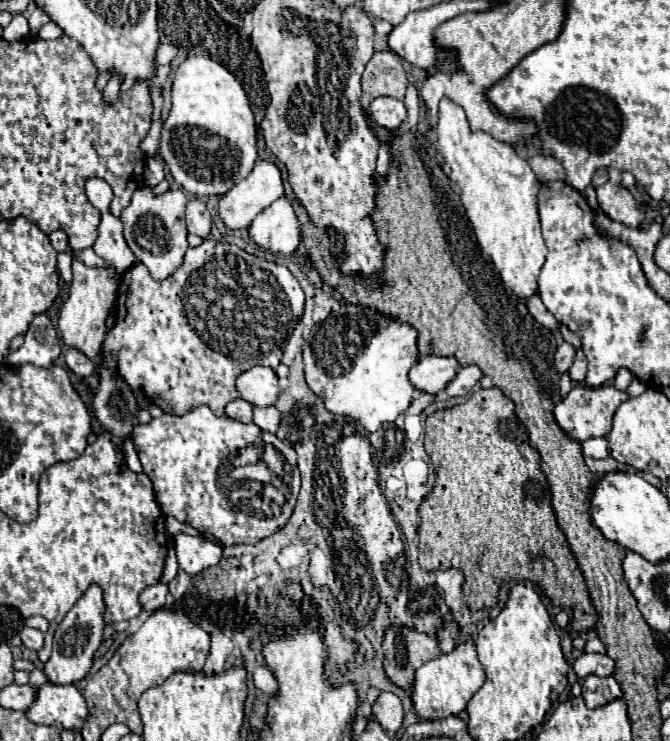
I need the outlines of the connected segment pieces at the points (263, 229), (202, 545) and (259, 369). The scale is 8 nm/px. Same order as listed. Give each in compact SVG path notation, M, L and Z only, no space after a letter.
M281 196L257 214L249 228L249 236L263 250L291 256L301 242L301 224L289 198Z
M187 534L175 536L175 550L177 550L179 566L191 576L203 572L205 568L217 566L217 562L223 556L223 550L219 544L207 538L195 538Z
M253 366L237 378L237 390L243 400L253 406L271 406L275 404L281 388L277 374L267 366Z

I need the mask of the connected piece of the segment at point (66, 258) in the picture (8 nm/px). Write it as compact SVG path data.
M69 252L59 254L59 258L57 258L57 268L59 268L61 278L65 280L65 284L69 284L69 282L71 282L71 254L69 254Z

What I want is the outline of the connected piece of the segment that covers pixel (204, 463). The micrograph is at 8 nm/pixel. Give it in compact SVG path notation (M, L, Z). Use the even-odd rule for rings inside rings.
M203 404L191 408L187 416L163 414L161 418L153 418L149 424L133 426L133 444L143 464L143 472L153 482L163 512L179 522L191 524L199 532L209 532L223 546L255 544L283 528L293 514L301 486L297 454L275 434L267 434L265 446L265 434L253 422L243 424L229 416L215 416L211 408Z

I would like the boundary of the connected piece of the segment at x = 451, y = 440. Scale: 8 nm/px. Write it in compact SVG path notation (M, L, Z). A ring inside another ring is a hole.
M481 388L465 404L437 410L425 422L425 450L435 468L435 486L419 504L419 566L423 572L457 568L465 574L463 600L471 610L491 610L499 588L509 580L529 580L543 590L553 606L569 614L577 632L595 628L597 610L591 604L587 584L575 556L557 526L551 492L541 472L539 452L529 446L523 422L515 416L515 404L499 388Z

